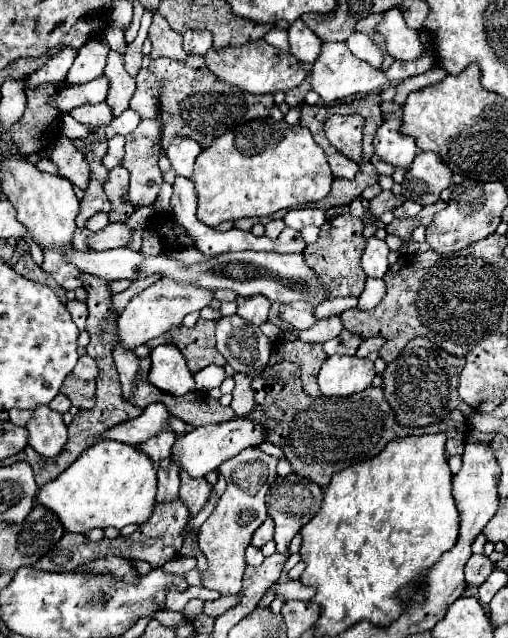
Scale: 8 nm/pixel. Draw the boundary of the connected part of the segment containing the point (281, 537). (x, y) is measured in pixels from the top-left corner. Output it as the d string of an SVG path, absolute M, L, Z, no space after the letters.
M291 472L289 476L277 478L273 482L273 488L267 494L267 510L275 522L275 542L277 542L279 554L287 552L289 542L301 530L301 526L307 524L321 510L321 502L323 502L323 490L317 484L313 484L311 480L301 478L299 474Z

